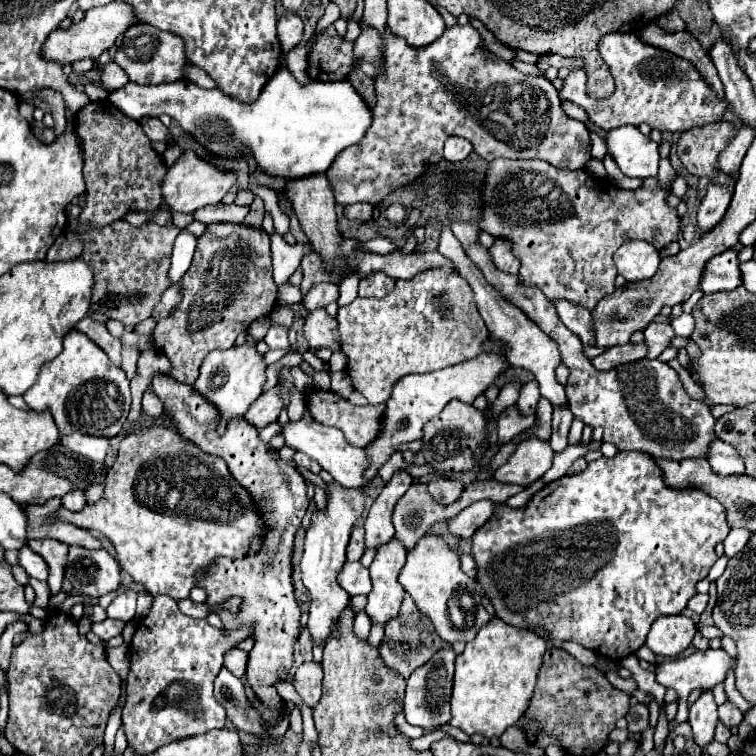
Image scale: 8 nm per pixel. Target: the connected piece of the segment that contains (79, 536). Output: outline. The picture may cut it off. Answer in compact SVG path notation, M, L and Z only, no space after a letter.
M52 498L44 506L28 506L26 520L28 520L28 540L36 538L54 538L68 546L84 546L84 548L102 548L100 540L96 540L88 530L72 526L64 520L54 518L60 510L60 500Z

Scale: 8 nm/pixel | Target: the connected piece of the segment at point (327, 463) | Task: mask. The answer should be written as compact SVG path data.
M298 420L298 422L288 422L282 432L280 432L284 438L286 438L286 446L298 450L298 452L304 452L308 454L312 460L320 462L322 468L326 472L330 472L334 476L334 480L338 484L342 484L344 488L364 488L370 484L370 480L364 476L364 472L368 470L368 454L364 448L356 448L356 446L350 446L344 438L344 434L338 430L338 428L332 428L332 426L324 426L320 422L308 422L308 420Z

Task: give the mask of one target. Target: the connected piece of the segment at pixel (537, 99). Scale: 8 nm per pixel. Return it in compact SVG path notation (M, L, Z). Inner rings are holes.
M362 24L362 34L354 42L354 56L364 62L372 62L374 58L384 54L386 74L376 80L376 96L378 102L372 110L372 126L366 130L364 138L342 150L332 166L326 172L334 198L342 206L368 202L382 202L394 188L410 184L416 180L428 164L442 160L442 148L448 136L462 136L472 142L474 150L488 162L498 158L540 158L558 168L582 170L590 160L590 132L578 120L572 120L564 114L558 90L552 82L542 76L522 74L512 68L508 62L500 60L492 52L484 48L480 34L470 26L452 26L432 44L424 48L412 48L402 38L396 38L386 28L386 40L380 34Z

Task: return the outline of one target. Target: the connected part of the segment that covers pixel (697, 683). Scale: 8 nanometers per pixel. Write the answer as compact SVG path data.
M720 648L720 650L698 650L686 658L678 658L678 660L670 660L670 662L662 662L656 666L656 682L662 684L664 688L674 688L678 692L678 710L676 718L669 722L668 729L671 732L674 729L674 726L677 726L683 721L687 721L689 716L689 705L688 705L688 696L692 690L700 690L700 688L714 688L716 684L724 682L726 678L726 672L730 668L732 660L730 656Z

